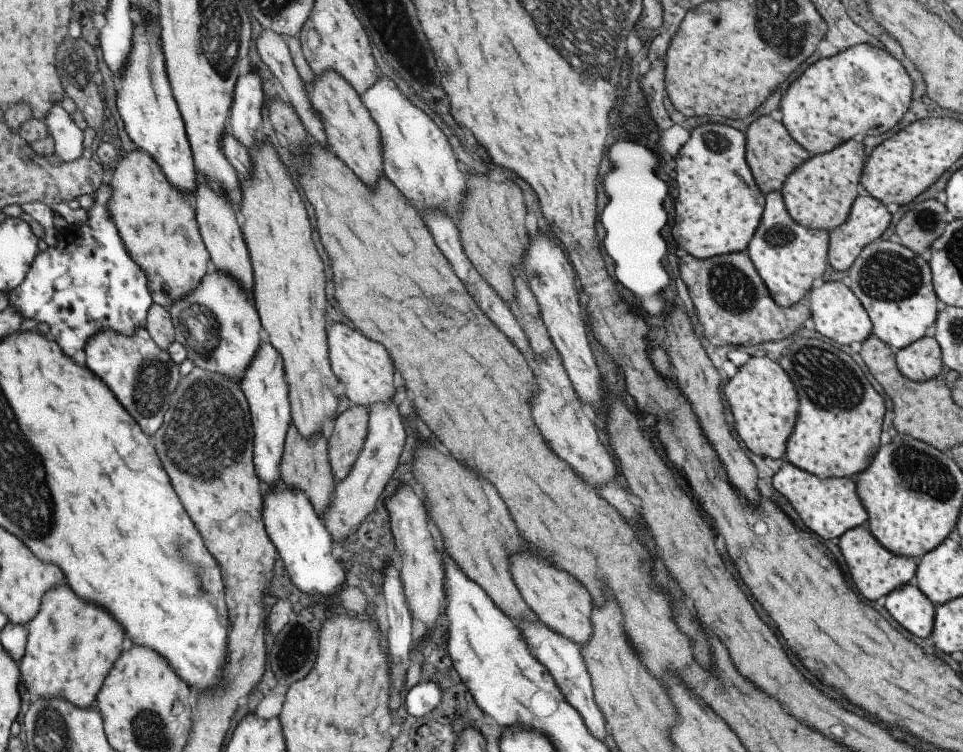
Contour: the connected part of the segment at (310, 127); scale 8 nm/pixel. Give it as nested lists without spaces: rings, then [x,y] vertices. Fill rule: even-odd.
[[[262,30],[262,34],[258,36],[256,40],[257,52],[260,58],[264,61],[264,64],[268,66],[272,74],[275,76],[281,89],[282,95],[287,99],[287,103],[294,108],[300,122],[305,126],[307,134],[310,138],[314,136],[314,140],[318,140],[318,144],[326,144],[326,130],[322,126],[322,120],[318,118],[318,114],[315,114],[310,106],[310,100],[308,100],[308,94],[306,94],[306,85],[302,82],[300,75],[292,63],[292,56],[290,55],[290,50],[288,46],[284,43],[284,40],[279,34],[272,32],[271,30]],[[312,134],[312,136],[310,136]]]

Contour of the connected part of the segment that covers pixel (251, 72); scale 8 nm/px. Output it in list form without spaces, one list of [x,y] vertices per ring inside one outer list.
[[[246,66],[234,88],[232,114],[226,132],[230,132],[247,149],[254,146],[256,130],[262,124],[262,108],[266,102],[262,85],[258,70]]]

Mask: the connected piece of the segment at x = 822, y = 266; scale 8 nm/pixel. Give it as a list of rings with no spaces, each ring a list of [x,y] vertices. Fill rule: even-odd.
[[[781,191],[765,195],[765,202],[760,224],[746,251],[774,302],[783,307],[794,306],[808,296],[826,270],[829,232],[798,224],[787,213]]]

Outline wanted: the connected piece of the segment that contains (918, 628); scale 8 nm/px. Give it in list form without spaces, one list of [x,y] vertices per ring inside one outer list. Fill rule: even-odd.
[[[905,584],[886,596],[888,612],[914,636],[926,638],[934,628],[935,604],[917,586]]]

